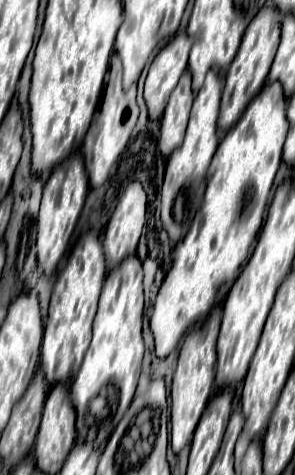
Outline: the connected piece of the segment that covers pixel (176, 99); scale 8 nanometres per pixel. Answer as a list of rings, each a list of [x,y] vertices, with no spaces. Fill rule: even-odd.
[[[188,69],[180,77],[178,85],[174,87],[168,105],[162,115],[162,137],[160,137],[160,151],[164,157],[168,157],[184,139],[186,123],[188,123],[188,113],[192,107],[192,87],[190,87],[190,73]]]

